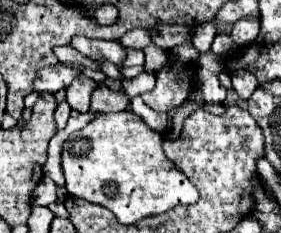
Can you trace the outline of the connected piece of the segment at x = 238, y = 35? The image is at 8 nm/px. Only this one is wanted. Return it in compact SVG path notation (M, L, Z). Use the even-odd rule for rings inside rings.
M244 17L232 25L230 37L236 45L250 45L260 33L260 17Z

